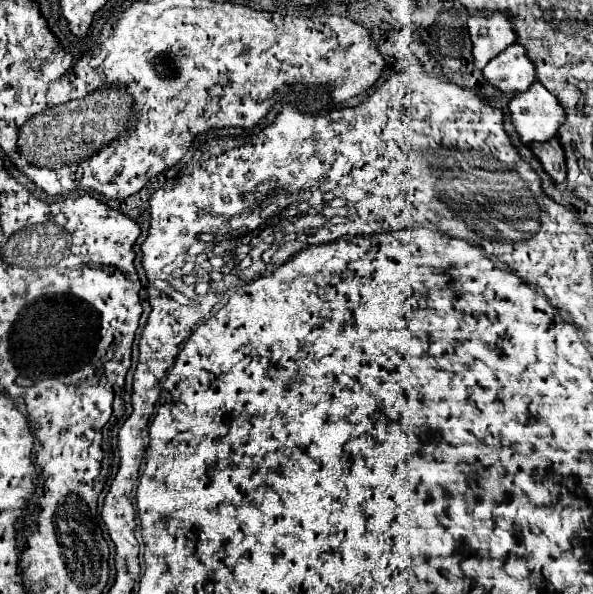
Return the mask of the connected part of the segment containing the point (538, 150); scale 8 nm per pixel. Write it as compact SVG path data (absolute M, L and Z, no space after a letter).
M552 137L550 141L544 143L532 143L530 149L534 157L540 161L542 169L552 177L554 185L562 185L566 181L566 161L558 139Z

